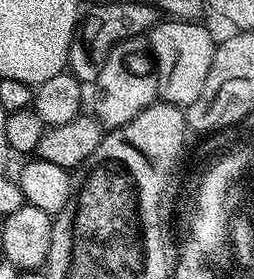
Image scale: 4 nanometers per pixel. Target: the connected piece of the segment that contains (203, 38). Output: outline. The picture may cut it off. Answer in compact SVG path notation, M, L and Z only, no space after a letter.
M169 18L157 22L150 32L150 51L154 56L154 74L158 81L158 96L163 102L186 109L202 94L210 61L214 61L217 40L203 27L203 22Z

